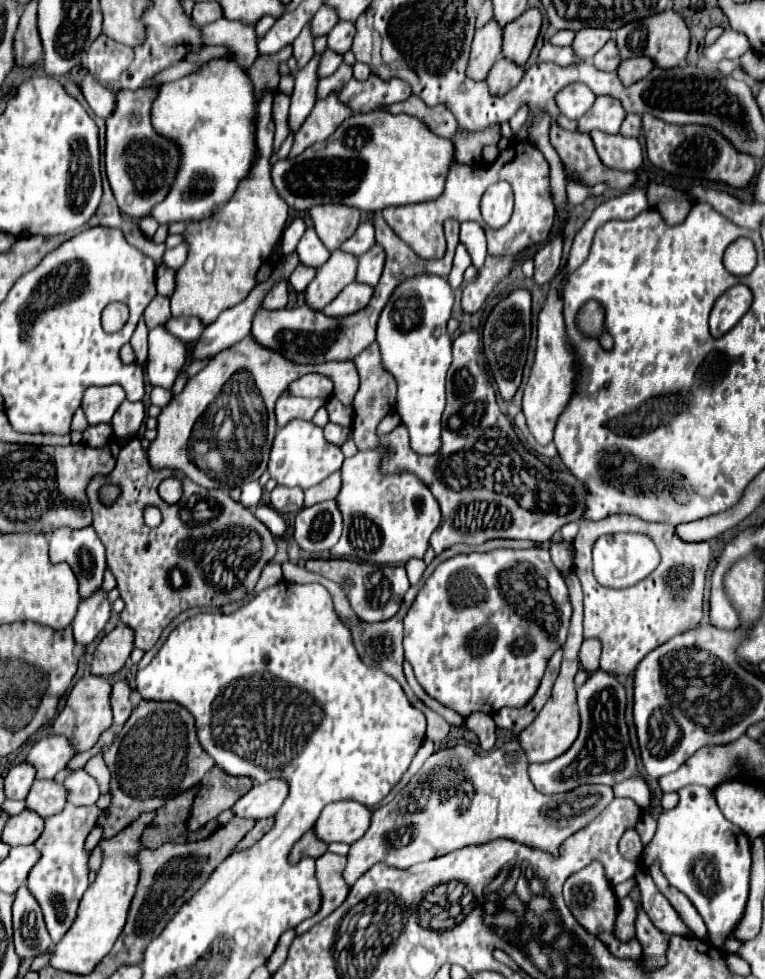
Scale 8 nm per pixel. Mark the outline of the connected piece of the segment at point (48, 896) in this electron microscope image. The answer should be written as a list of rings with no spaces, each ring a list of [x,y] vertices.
[[[67,804],[61,814],[45,818],[45,830],[39,836],[39,840],[35,842],[35,846],[39,848],[39,852],[43,852],[43,856],[33,866],[33,870],[27,878],[27,888],[39,902],[47,930],[55,944],[61,942],[65,932],[75,922],[79,902],[89,886],[87,874],[89,874],[91,852],[85,850],[85,838],[95,828],[99,814],[101,814],[101,810],[97,806],[79,808],[79,806]]]

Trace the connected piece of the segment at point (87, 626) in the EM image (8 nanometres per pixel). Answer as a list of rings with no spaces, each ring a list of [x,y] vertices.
[[[103,590],[89,596],[79,604],[79,612],[73,620],[73,638],[79,646],[89,646],[109,620],[111,604]]]

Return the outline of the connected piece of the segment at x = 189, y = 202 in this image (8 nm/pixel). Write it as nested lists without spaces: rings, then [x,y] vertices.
[[[231,58],[213,60],[197,74],[159,86],[159,96],[151,110],[153,126],[161,136],[177,140],[183,152],[177,182],[173,182],[165,202],[151,212],[159,224],[203,220],[233,196],[237,184],[251,170],[255,116],[253,84]]]

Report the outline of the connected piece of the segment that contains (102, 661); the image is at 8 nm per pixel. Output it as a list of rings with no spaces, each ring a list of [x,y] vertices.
[[[123,622],[117,624],[97,646],[93,654],[93,664],[91,672],[97,676],[111,676],[117,670],[121,670],[131,656],[133,650],[133,640],[135,632],[131,626],[125,626]]]

